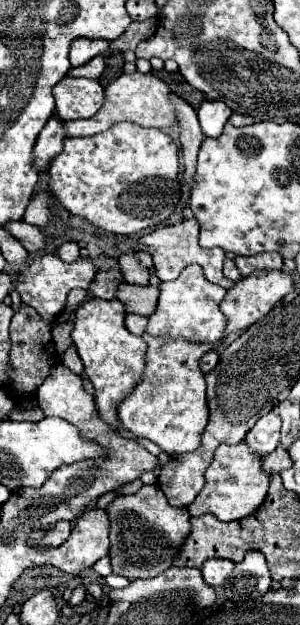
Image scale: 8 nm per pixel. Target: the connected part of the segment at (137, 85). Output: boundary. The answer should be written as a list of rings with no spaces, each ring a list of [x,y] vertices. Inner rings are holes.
[[[140,72],[122,74],[106,86],[106,102],[98,110],[96,116],[88,118],[88,120],[62,122],[62,126],[68,136],[92,136],[96,132],[104,132],[112,124],[124,122],[124,120],[146,126],[146,128],[164,130],[164,128],[176,124],[176,116],[172,114],[172,102],[168,102],[168,94],[170,94],[168,86],[160,78],[156,78],[154,74],[140,74]]]

